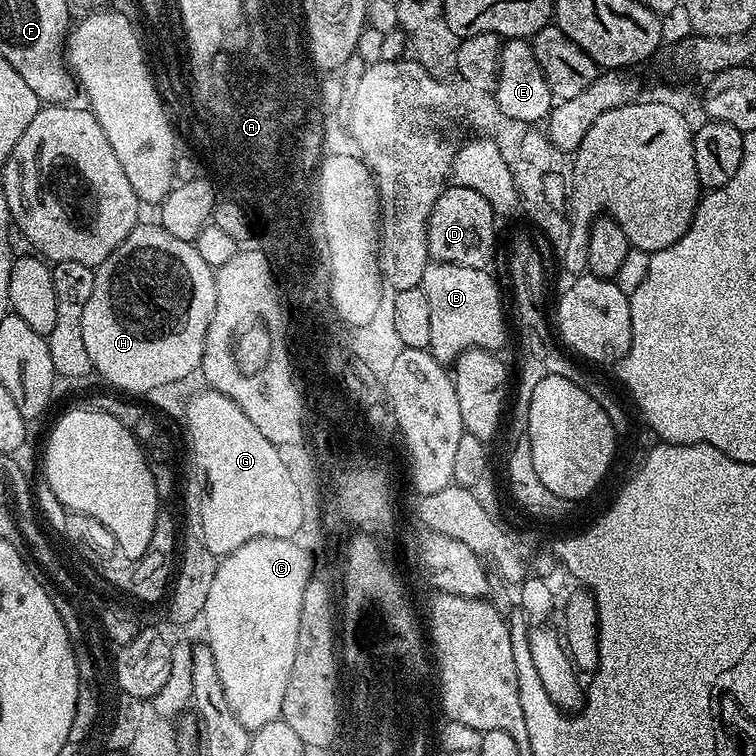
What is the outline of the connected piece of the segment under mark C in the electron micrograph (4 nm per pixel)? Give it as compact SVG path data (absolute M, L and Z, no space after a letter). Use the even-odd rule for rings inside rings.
M259 536L246 542L218 564L208 599L201 614L206 630L206 645L213 654L219 681L231 710L249 732L279 719L287 679L294 666L298 644L298 625L301 617L302 596L314 573L312 558L295 539Z

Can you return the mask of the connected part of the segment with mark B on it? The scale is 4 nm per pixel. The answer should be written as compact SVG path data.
M429 263L420 287L430 298L430 330L427 349L435 360L454 362L469 348L499 353L508 340L504 325L504 300L491 271L474 266Z

